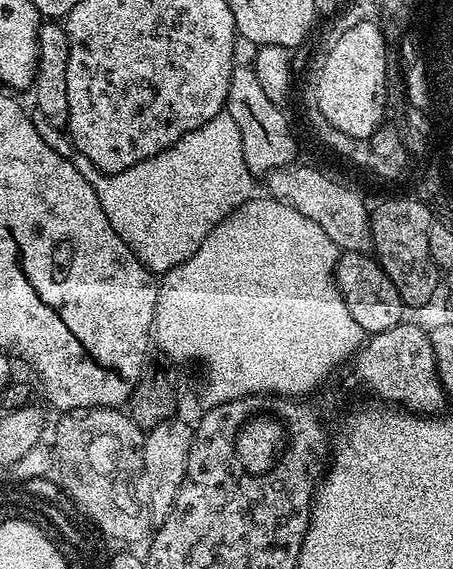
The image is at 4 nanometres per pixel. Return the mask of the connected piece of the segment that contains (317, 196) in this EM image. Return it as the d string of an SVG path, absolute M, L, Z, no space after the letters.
M290 165L272 171L267 177L269 183L268 194L280 203L289 203L303 217L311 217L331 241L341 251L373 251L373 230L369 224L371 218L370 208L349 187L336 183L329 175L324 175L317 167L297 167Z

